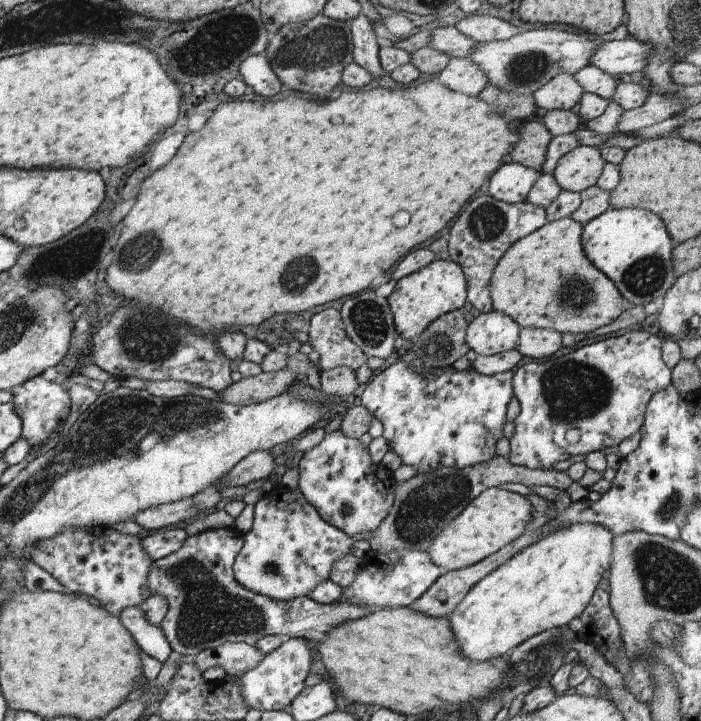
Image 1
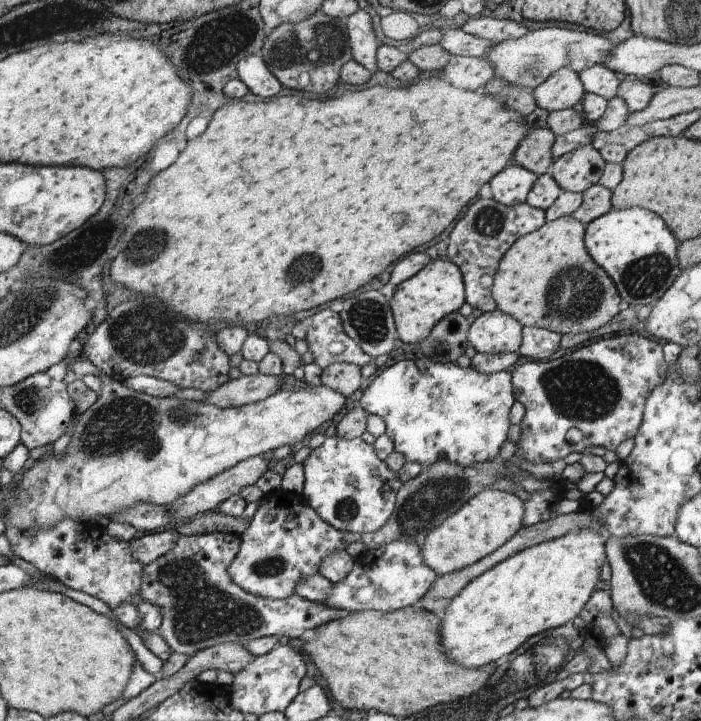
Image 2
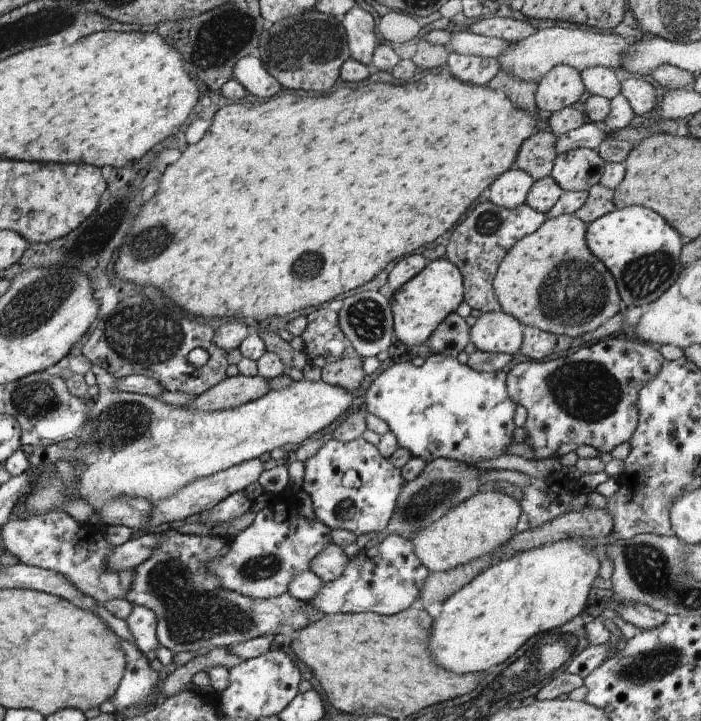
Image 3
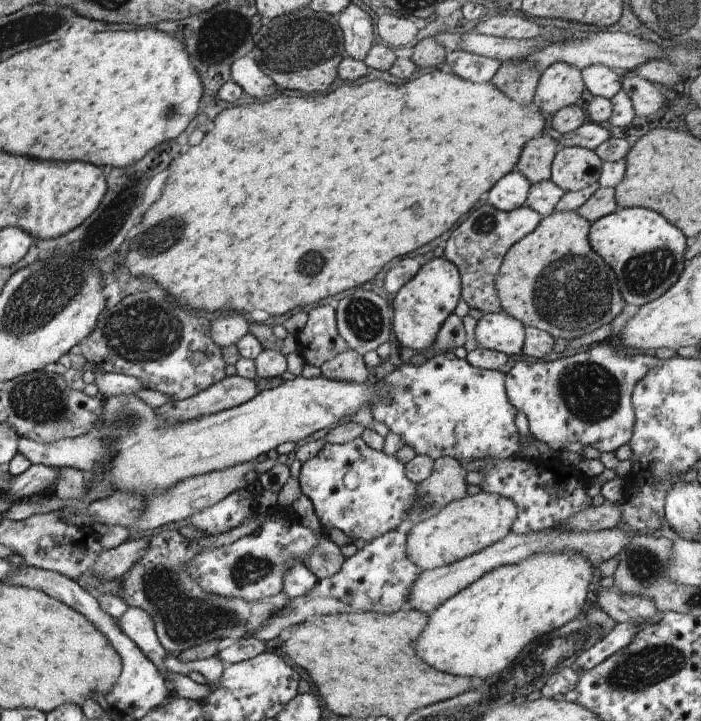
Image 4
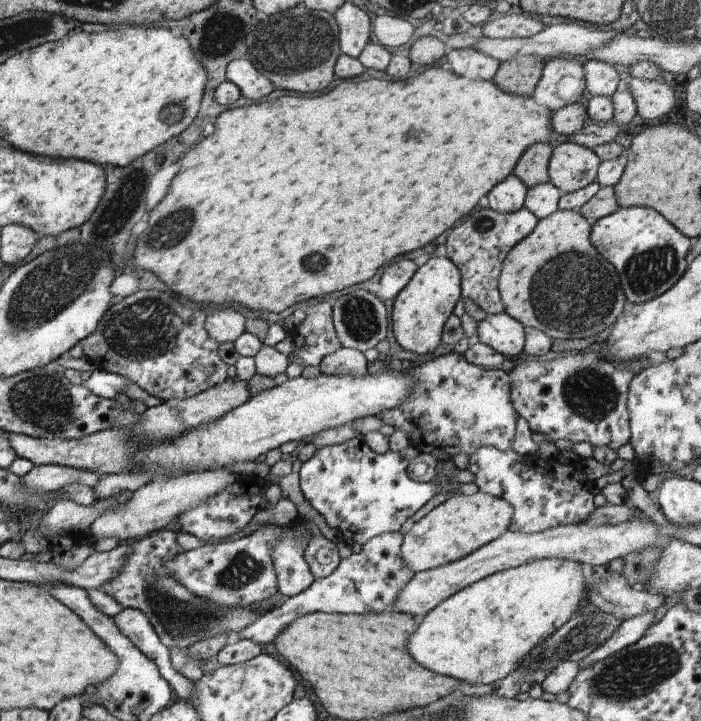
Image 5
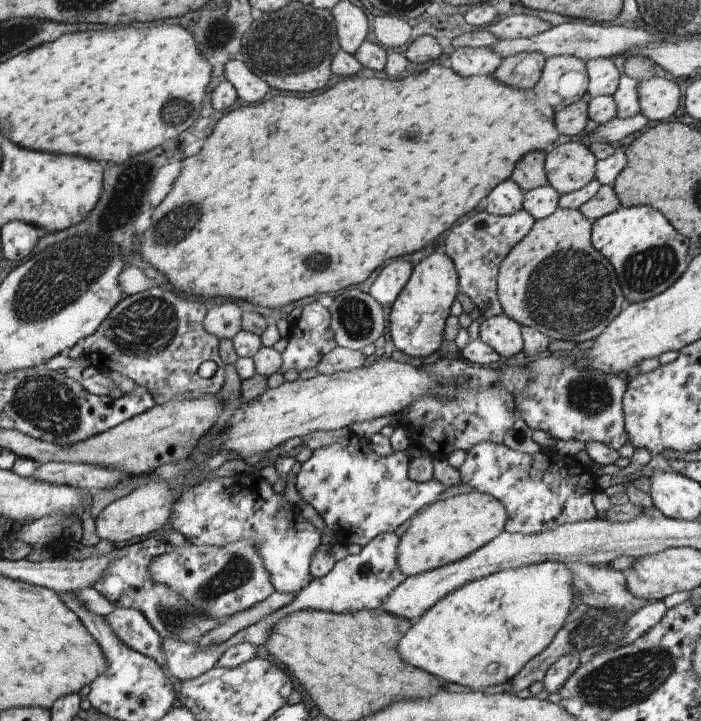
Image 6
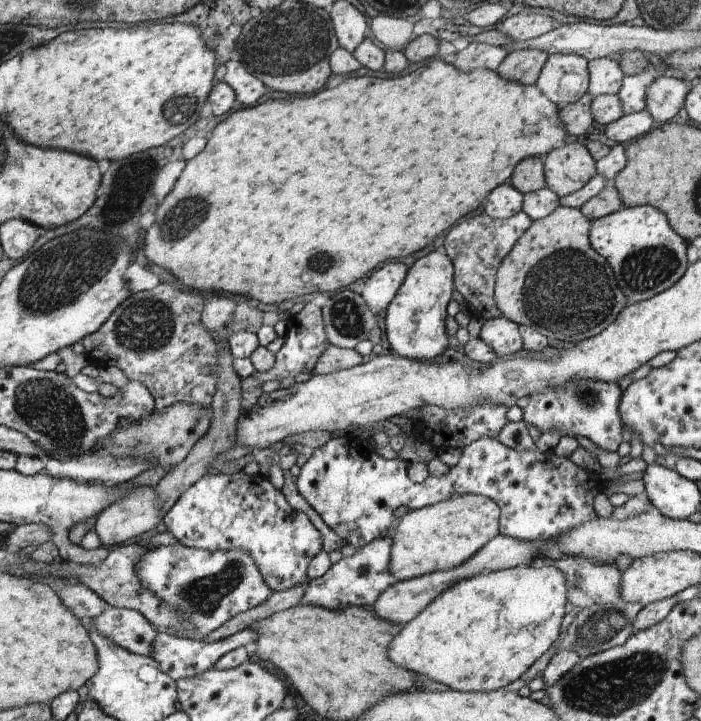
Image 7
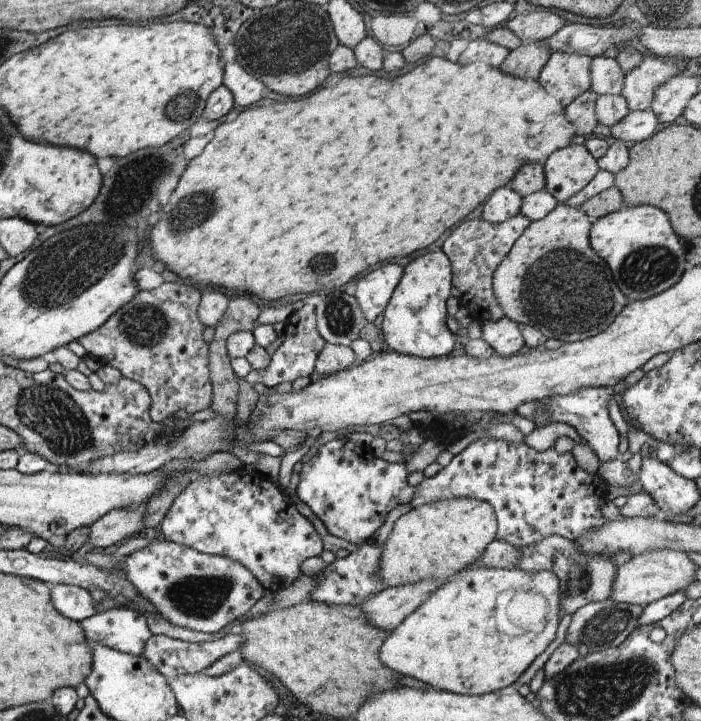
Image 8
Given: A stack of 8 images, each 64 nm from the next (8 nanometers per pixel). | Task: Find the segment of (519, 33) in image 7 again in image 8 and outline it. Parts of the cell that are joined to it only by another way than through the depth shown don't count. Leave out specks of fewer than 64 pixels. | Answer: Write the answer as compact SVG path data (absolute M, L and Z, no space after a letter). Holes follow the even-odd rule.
M533 10L531 12L513 15L505 21L508 28L524 44L531 41L541 41L559 30L565 21L556 16L553 11Z

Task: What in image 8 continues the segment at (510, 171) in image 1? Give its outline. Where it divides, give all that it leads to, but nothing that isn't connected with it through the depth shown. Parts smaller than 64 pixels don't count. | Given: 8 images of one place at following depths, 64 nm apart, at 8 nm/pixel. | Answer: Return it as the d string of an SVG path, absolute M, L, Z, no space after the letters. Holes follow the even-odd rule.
M497 188L497 192L493 192L493 196L481 206L480 218L491 224L500 223L519 214L521 202L521 196L513 189Z

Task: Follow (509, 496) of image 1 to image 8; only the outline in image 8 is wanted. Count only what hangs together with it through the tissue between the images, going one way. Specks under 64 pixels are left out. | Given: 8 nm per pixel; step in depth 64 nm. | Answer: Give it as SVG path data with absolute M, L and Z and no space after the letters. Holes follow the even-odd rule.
M461 497L412 507L394 522L383 543L376 575L389 587L449 577L479 560L495 538L496 513L487 501Z

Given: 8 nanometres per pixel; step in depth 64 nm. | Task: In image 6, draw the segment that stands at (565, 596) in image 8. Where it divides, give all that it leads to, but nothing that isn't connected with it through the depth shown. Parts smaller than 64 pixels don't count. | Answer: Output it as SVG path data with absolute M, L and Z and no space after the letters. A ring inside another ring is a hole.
M565 563L572 574L573 595L577 603L598 609L623 611L629 616L637 609L657 602L645 597L634 597L626 587L624 572L615 571L610 565L597 568L587 563Z

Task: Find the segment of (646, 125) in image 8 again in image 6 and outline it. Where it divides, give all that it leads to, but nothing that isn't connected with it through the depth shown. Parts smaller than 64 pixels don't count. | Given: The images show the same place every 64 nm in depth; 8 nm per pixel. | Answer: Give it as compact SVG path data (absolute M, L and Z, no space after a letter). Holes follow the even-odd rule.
M639 113L628 119L613 118L606 123L595 126L592 131L583 133L579 142L585 146L588 146L589 143L617 142L627 134L639 132L645 126L645 122L647 119Z

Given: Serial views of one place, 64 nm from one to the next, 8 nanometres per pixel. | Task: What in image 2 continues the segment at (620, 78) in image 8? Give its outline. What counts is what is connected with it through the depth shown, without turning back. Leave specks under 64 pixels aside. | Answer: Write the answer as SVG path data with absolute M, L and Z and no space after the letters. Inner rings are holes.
M593 65L581 69L577 76L585 93L593 93L606 100L616 96L620 82L615 78L614 72L603 65Z

